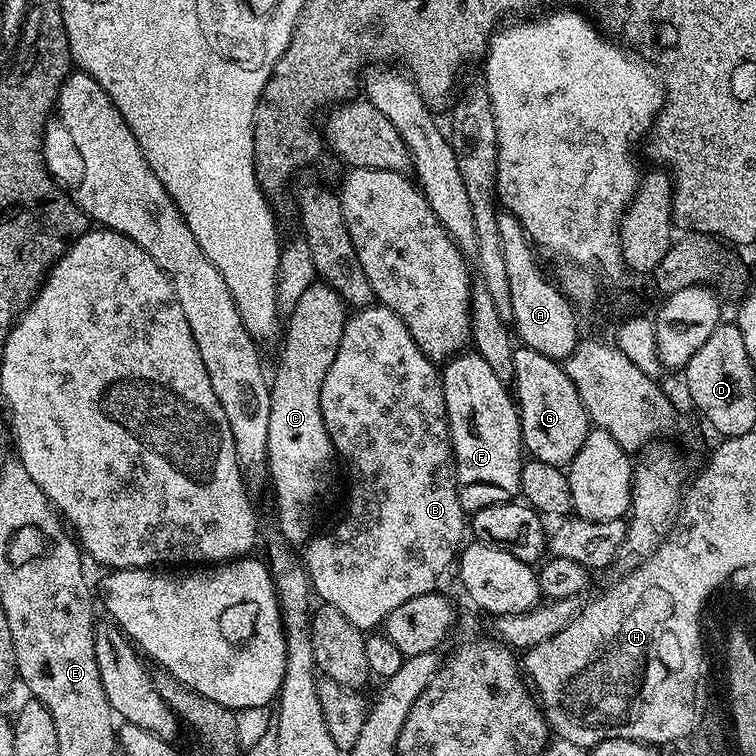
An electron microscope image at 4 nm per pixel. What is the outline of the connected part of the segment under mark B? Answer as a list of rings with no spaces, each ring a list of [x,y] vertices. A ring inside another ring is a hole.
[[[369,306],[353,311],[345,319],[342,330],[342,342],[338,346],[338,354],[330,365],[326,374],[326,382],[322,382],[322,394],[320,395],[322,406],[322,418],[326,422],[326,430],[330,434],[330,442],[336,450],[336,455],[348,467],[348,480],[352,483],[352,489],[348,492],[348,513],[333,526],[329,532],[313,535],[312,539],[302,548],[302,563],[308,572],[308,580],[312,584],[312,591],[323,603],[334,606],[355,628],[361,630],[376,630],[383,625],[387,616],[398,606],[408,602],[412,598],[426,595],[427,592],[437,591],[436,583],[440,575],[453,567],[466,536],[466,513],[460,505],[460,493],[456,482],[456,469],[452,462],[452,439],[448,433],[448,415],[444,405],[444,381],[437,365],[410,338],[410,330],[394,314],[394,310],[383,306]]]

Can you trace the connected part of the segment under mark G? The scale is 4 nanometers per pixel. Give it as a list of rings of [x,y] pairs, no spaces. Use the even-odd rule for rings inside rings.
[[[537,352],[517,355],[514,396],[518,401],[522,440],[527,451],[532,451],[531,459],[567,467],[590,433],[592,423],[563,365]]]

